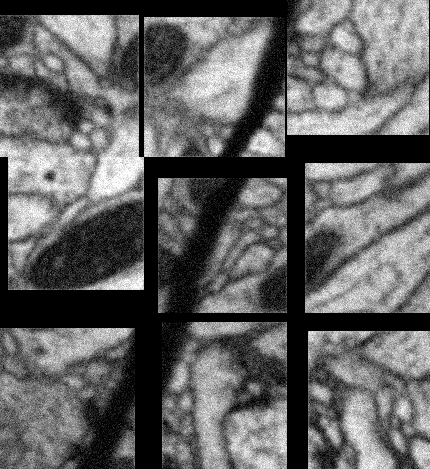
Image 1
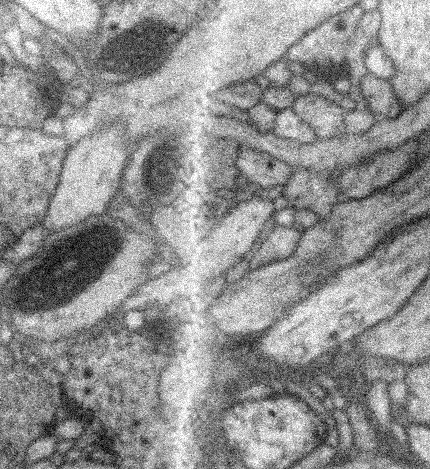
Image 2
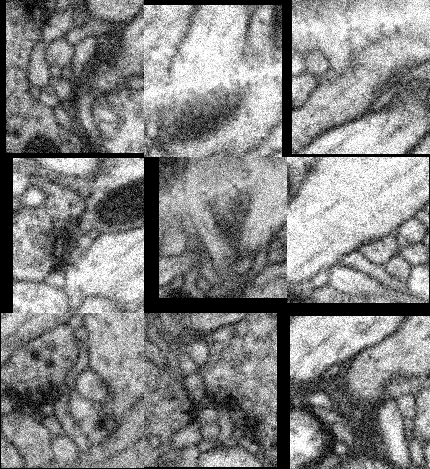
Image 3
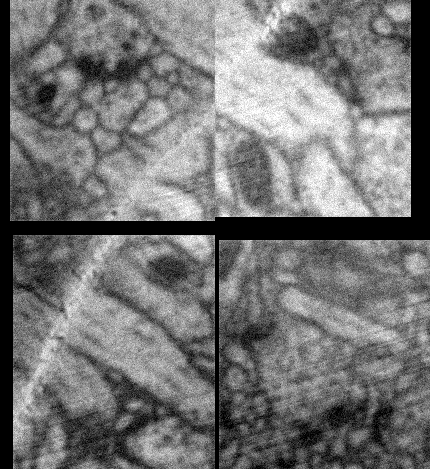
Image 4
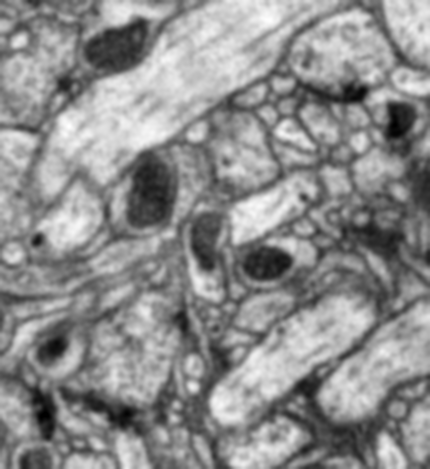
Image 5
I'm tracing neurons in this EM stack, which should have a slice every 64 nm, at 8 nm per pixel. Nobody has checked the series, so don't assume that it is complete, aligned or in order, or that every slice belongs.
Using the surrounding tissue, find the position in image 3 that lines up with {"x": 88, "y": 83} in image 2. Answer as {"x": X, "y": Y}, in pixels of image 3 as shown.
{"x": 94, "y": 233}

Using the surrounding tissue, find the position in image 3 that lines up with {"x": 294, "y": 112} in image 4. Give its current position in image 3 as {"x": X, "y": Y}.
{"x": 117, "y": 282}

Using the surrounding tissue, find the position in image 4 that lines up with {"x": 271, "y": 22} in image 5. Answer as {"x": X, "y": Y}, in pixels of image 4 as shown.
{"x": 172, "y": 2}

